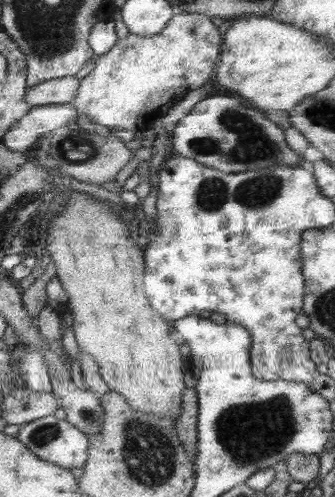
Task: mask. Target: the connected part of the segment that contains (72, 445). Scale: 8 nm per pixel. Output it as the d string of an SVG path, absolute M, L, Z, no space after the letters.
M50 415L29 422L22 426L17 438L21 439L41 459L66 469L81 468L84 470L86 463L89 461L90 438L85 431L80 430L74 423L68 422L67 419L59 420L56 416Z

